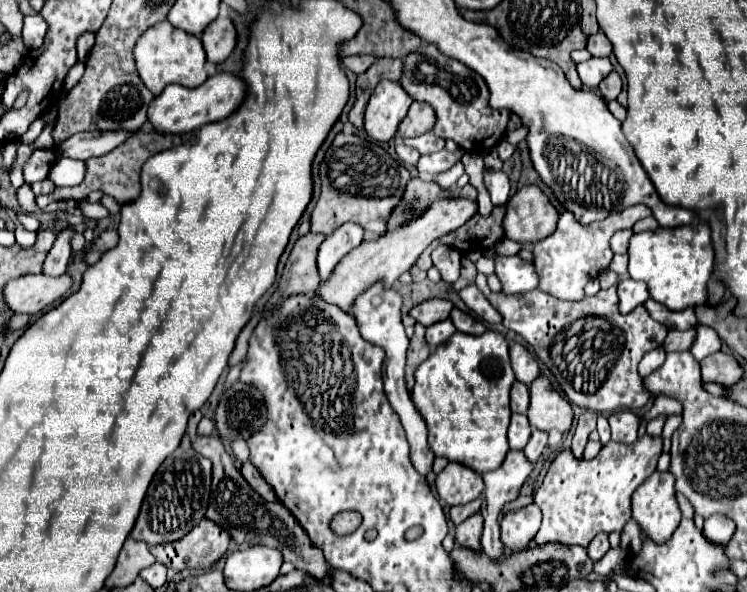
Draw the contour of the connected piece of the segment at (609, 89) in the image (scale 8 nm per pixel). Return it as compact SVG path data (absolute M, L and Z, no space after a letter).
M613 71L609 77L605 77L603 83L599 83L599 93L603 95L603 99L609 103L613 99L617 99L621 91L621 77L617 75L617 71Z

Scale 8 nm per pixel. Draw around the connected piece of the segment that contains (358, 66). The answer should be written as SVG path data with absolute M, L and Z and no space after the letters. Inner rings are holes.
M349 55L349 57L343 57L343 67L347 67L353 73L363 73L369 69L373 59L375 59L373 55Z

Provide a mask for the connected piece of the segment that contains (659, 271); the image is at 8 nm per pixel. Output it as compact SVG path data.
M697 221L695 225L681 225L675 229L659 227L655 231L635 233L629 241L629 275L633 279L625 277L617 285L619 311L623 315L631 313L637 305L645 303L649 295L673 311L703 305L707 299L705 285L711 277L711 271L713 271L713 243L711 229L707 223Z

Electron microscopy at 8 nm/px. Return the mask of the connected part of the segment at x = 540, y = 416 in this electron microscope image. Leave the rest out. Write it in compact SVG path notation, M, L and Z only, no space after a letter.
M539 375L531 385L531 405L527 409L529 423L535 429L551 431L557 429L561 433L571 429L573 409L559 391L555 391L545 375Z

